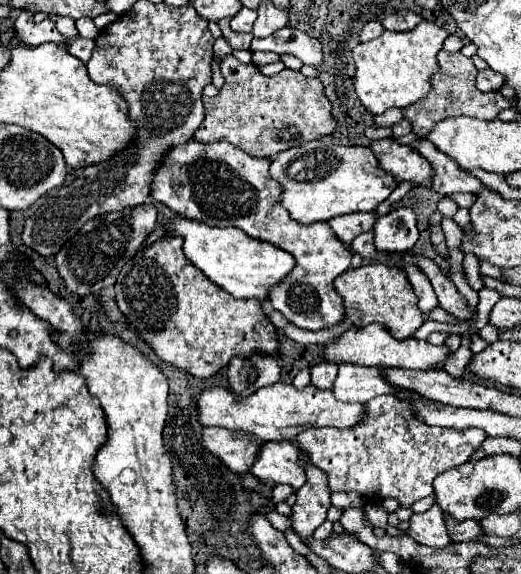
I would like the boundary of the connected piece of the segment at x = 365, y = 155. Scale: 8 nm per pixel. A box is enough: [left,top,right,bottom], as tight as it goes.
[271,141,399,245]

